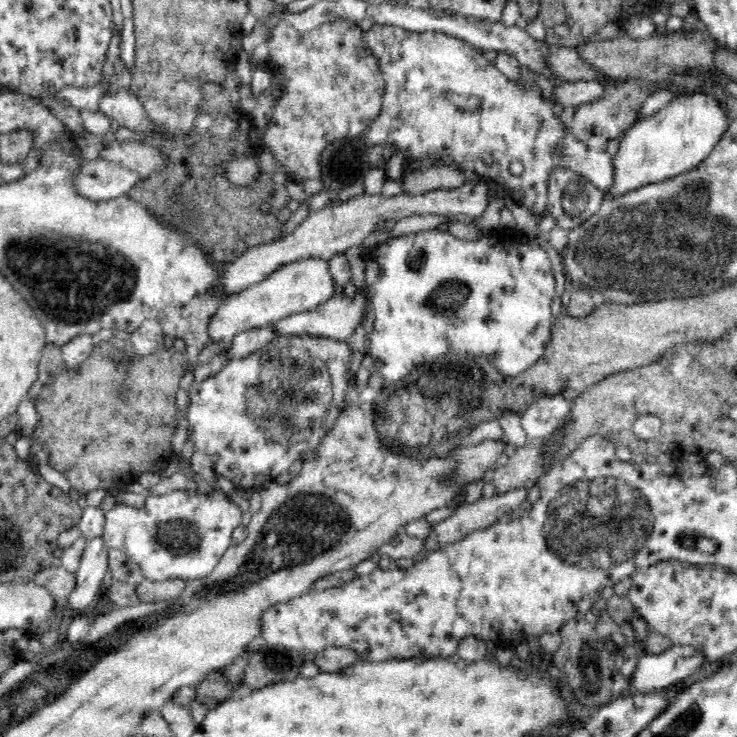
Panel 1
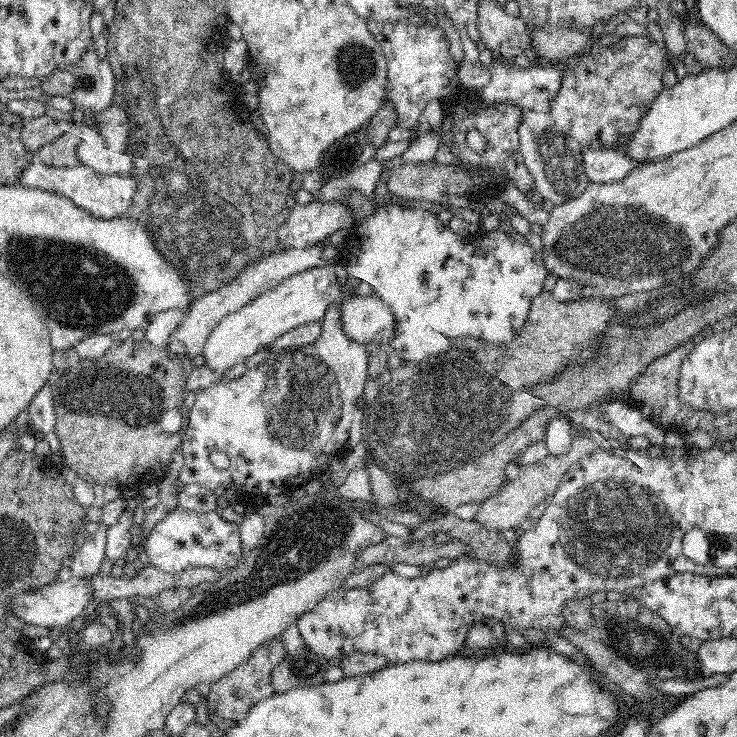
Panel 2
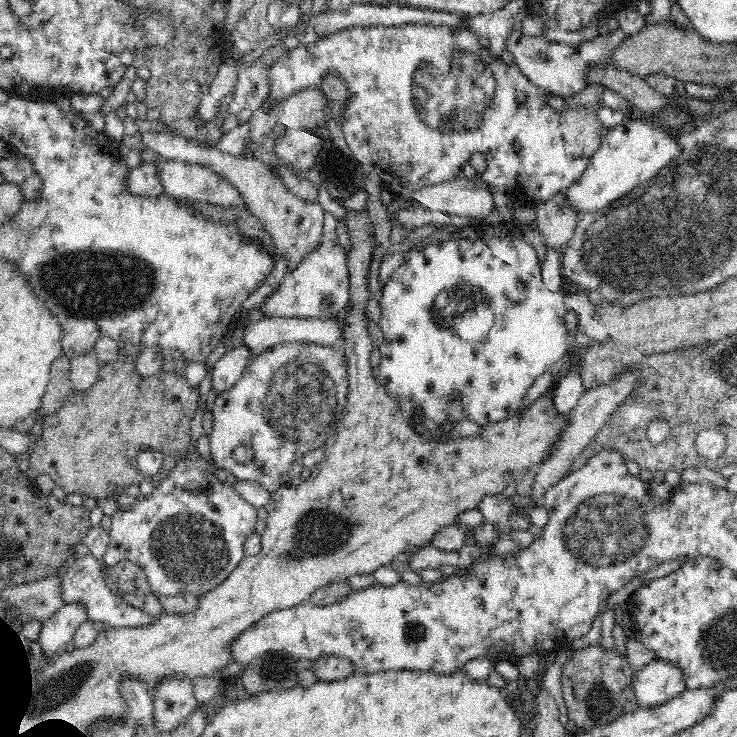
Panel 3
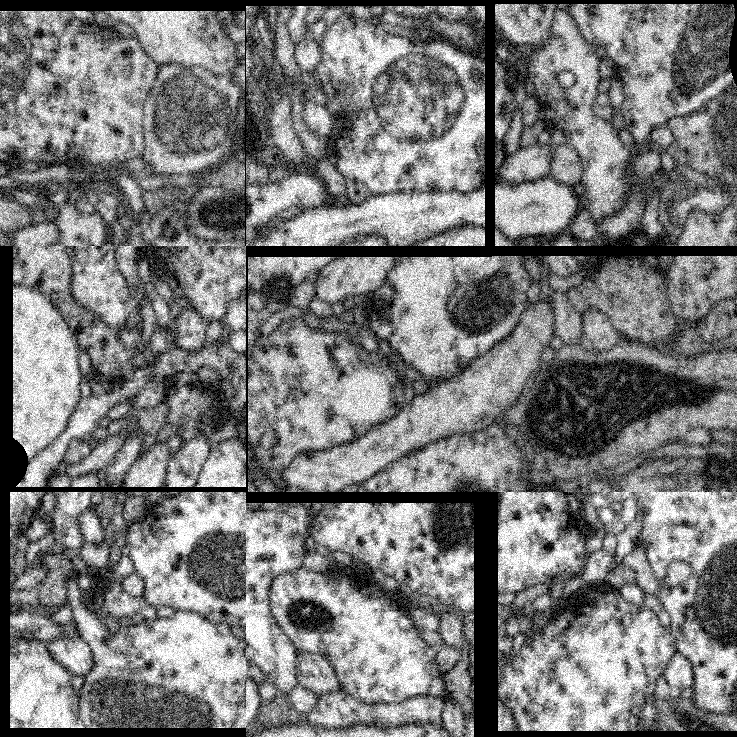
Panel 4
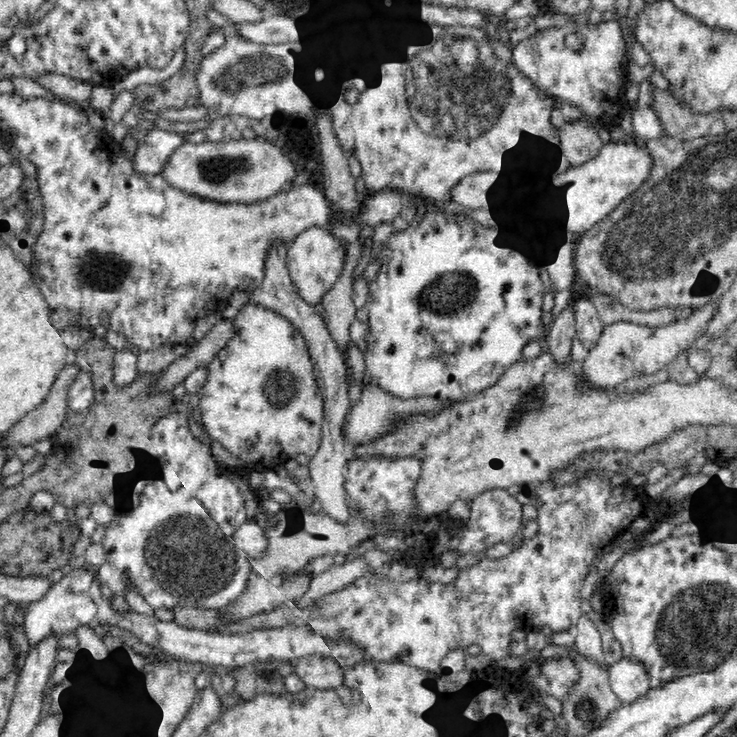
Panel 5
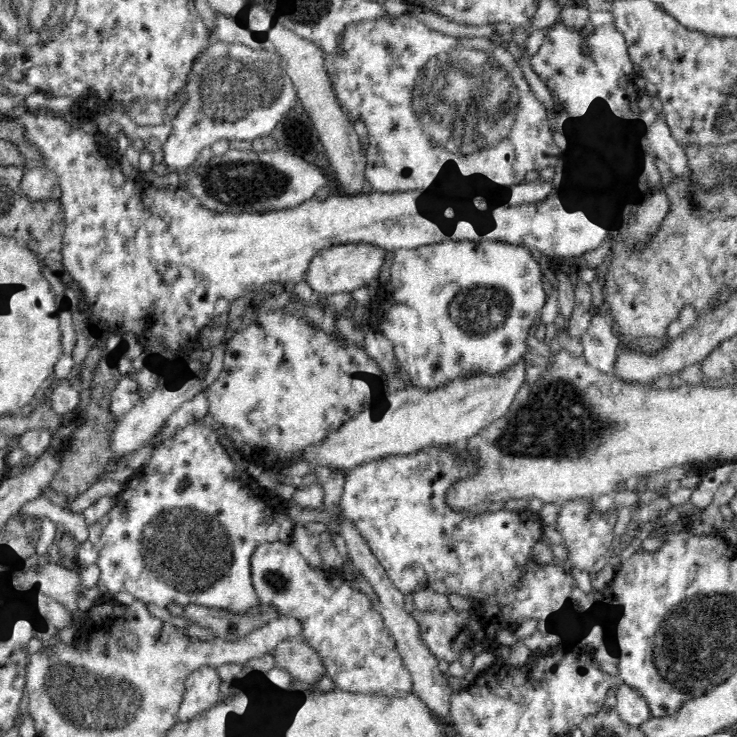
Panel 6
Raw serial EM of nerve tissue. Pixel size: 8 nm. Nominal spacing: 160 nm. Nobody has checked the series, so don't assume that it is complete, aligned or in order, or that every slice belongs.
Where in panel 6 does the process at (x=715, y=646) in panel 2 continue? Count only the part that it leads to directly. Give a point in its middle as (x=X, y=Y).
(x=632, y=705)

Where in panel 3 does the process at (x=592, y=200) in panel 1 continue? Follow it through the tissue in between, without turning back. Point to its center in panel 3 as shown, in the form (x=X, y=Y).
(x=557, y=217)

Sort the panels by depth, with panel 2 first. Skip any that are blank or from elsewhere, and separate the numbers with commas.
2, 1, 3, 5, 6, 4

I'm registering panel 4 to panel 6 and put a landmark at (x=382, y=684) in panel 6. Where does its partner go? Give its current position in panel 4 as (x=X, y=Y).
(x=410, y=690)

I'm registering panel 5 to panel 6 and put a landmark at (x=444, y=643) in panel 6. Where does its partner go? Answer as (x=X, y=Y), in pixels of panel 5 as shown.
(x=436, y=632)

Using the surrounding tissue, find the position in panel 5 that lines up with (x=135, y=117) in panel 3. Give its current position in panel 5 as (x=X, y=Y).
(x=117, y=100)

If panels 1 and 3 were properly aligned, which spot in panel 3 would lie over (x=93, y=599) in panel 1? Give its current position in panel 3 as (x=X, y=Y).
(x=103, y=605)

